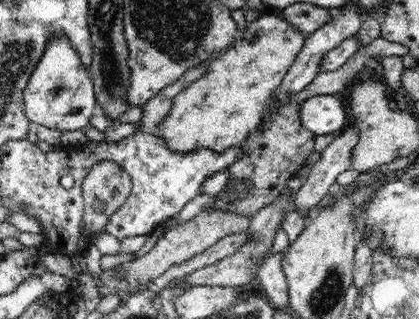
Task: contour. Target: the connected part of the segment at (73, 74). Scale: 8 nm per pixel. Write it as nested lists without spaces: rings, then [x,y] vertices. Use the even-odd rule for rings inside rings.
[[[58,34],[48,44],[40,62],[30,74],[26,90],[22,94],[24,112],[33,125],[41,125],[61,131],[85,130],[98,111],[94,83],[86,75],[77,51],[70,41]]]

